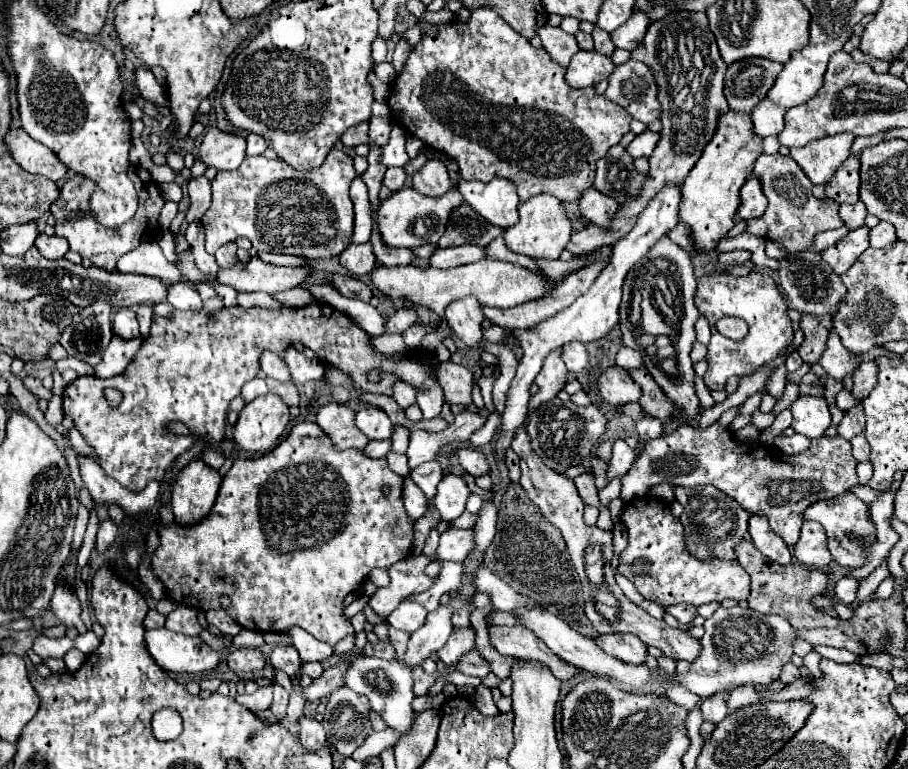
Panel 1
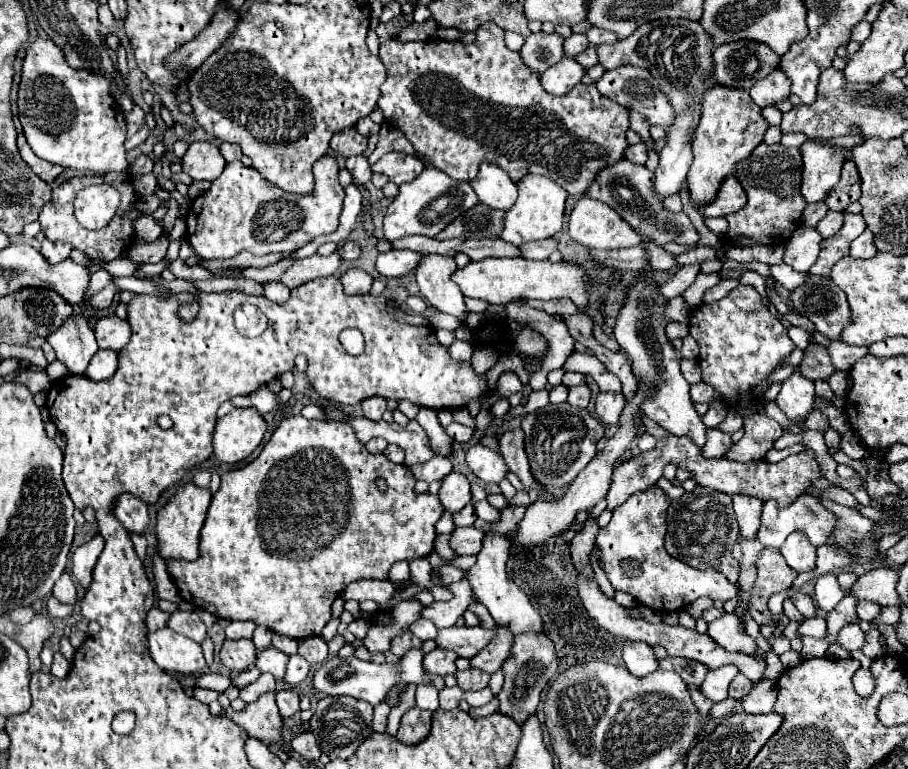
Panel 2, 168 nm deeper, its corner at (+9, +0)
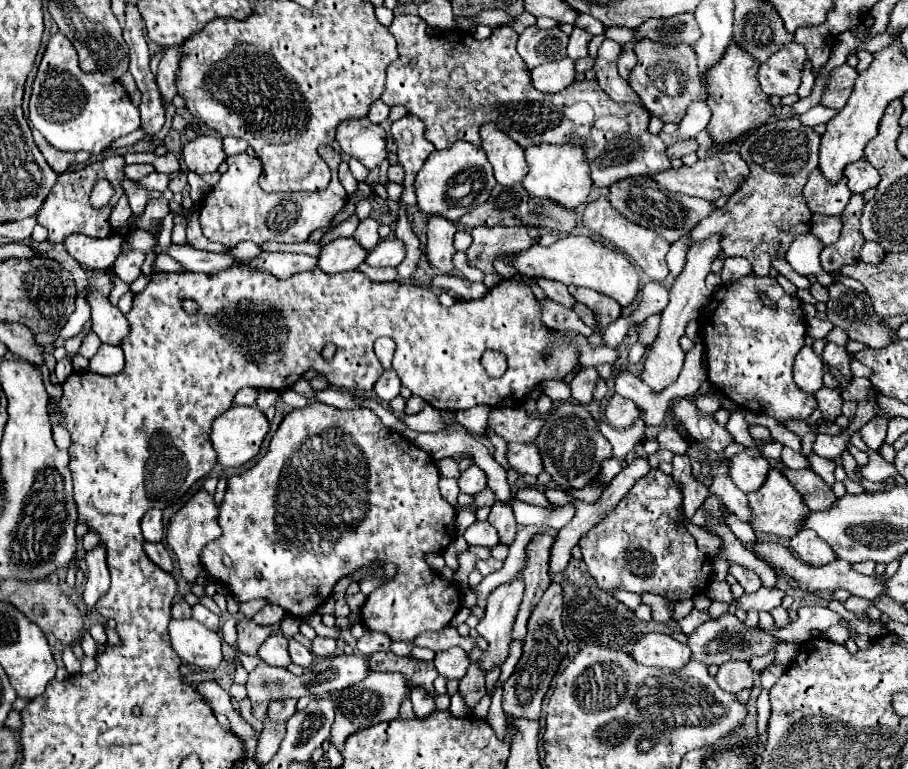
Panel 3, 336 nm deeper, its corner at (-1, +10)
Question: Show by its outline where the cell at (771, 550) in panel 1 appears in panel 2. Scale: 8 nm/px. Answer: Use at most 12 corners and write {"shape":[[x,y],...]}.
{"shape":[[733,494],[741,534],[755,538],[763,502]]}

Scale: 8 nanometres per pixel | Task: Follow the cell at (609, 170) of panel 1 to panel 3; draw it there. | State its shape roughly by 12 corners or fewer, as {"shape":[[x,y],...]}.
{"shape":[[649,176],[609,186],[627,220],[679,240],[713,212],[707,200],[677,196]]}

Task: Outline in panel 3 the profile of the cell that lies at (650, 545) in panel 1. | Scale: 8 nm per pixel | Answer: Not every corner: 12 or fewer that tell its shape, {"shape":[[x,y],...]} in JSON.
{"shape":[[659,468],[579,540],[599,588],[689,600],[713,562]]}

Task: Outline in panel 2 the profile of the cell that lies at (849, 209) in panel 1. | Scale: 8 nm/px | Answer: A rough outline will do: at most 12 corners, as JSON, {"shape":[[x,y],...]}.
{"shape":[[827,212],[817,224],[823,238],[841,228],[841,212]]}

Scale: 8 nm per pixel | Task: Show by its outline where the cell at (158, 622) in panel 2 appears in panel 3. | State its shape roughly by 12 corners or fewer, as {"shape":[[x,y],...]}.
{"shape":[[185,600],[171,606],[171,618],[191,618],[191,606]]}

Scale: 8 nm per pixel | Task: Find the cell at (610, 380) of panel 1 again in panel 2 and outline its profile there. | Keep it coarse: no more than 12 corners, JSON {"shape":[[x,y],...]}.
{"shape":[[597,394],[595,412],[603,424],[615,426],[625,398]]}

